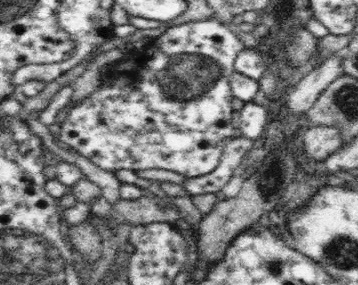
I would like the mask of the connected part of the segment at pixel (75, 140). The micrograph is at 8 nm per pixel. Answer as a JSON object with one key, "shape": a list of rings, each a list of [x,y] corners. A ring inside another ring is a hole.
{"shape":[[[214,18],[193,21],[185,23],[184,25],[177,25],[169,27],[156,39],[153,39],[142,50],[130,53],[124,53],[120,59],[109,70],[108,77],[114,77],[118,82],[109,86],[100,86],[93,91],[86,99],[75,103],[67,109],[67,116],[61,124],[61,132],[58,137],[59,143],[66,148],[73,148],[75,152],[79,152],[94,162],[99,168],[115,172],[117,170],[147,170],[147,168],[163,168],[163,170],[171,170],[177,174],[183,174],[186,178],[193,178],[209,174],[217,168],[223,148],[230,141],[233,140],[235,124],[232,122],[232,114],[234,112],[231,107],[231,100],[233,95],[230,89],[229,76],[234,73],[234,62],[239,53],[246,48],[243,42],[239,41],[236,34],[236,29],[228,24],[221,23]]]}

